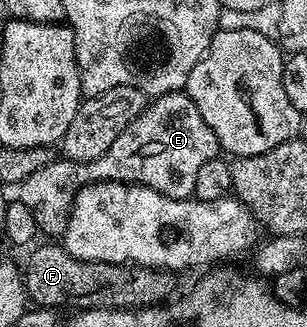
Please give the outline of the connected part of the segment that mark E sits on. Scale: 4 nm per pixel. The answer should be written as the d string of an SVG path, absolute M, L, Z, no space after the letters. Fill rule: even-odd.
M187 91L167 92L165 96L157 96L151 101L150 111L146 110L118 138L114 138L114 146L106 150L104 156L93 158L90 162L74 162L63 158L53 159L52 163L42 166L35 174L30 174L18 185L18 198L34 214L34 222L41 233L59 233L68 225L68 216L72 212L72 203L76 195L88 184L98 180L122 180L126 184L141 184L147 188L158 190L175 200L186 200L192 196L194 181L198 170L204 163L217 159L221 151L220 144L214 138L214 130L206 126L206 118L198 114L198 106L188 97Z

